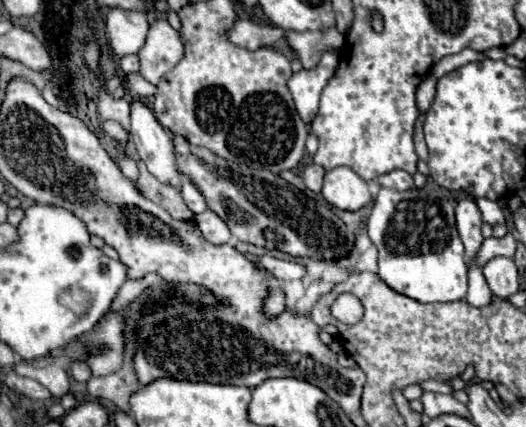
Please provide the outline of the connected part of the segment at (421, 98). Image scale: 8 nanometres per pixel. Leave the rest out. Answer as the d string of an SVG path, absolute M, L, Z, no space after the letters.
M428 75L424 79L424 83L420 83L418 87L418 93L416 93L416 103L418 103L418 109L422 113L426 113L434 101L434 95L436 95L436 77L434 75Z

